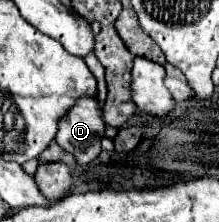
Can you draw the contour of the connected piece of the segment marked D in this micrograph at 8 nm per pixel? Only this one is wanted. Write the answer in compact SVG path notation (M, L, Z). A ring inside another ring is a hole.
M80 96L76 104L58 122L56 142L78 158L78 164L92 162L100 152L100 142L106 136L106 122L100 108L100 98Z

